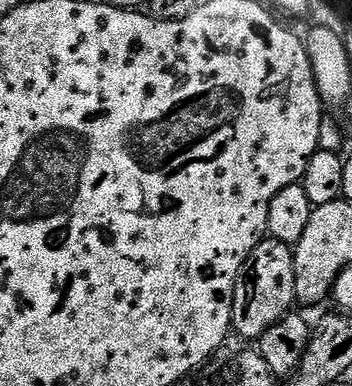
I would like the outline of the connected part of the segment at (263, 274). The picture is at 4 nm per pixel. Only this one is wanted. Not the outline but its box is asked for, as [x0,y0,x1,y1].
[232,239,297,339]

